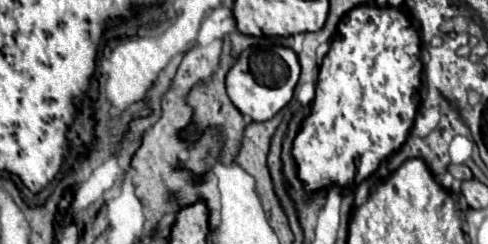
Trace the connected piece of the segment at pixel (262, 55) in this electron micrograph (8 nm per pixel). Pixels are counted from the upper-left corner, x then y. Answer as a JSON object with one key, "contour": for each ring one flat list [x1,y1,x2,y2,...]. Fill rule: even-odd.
{"contour":[[284,46,246,48,226,74,226,92,232,104,244,116,256,122,264,122,270,120,292,100,294,86,299,80,300,73,298,56,291,48]]}

